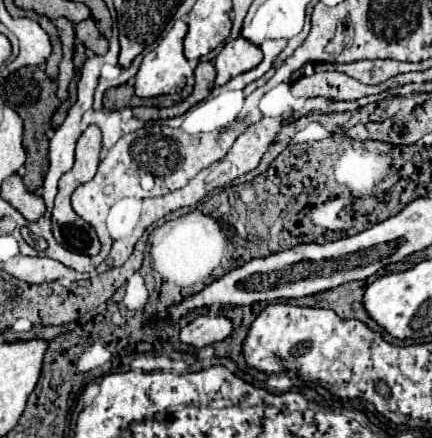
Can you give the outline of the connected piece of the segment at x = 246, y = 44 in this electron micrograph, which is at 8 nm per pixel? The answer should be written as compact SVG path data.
M239 36L237 40L227 42L215 60L215 70L217 70L215 84L217 86L227 84L233 76L249 72L255 66L259 66L261 60L263 60L261 48L257 48L249 40Z

